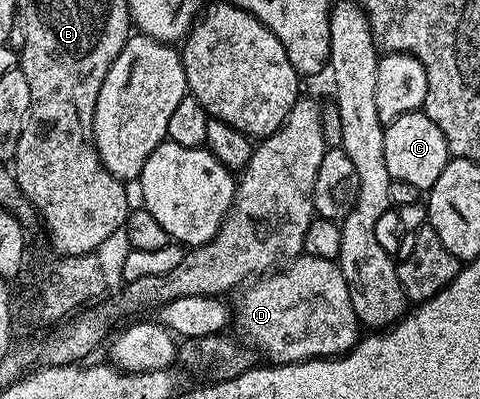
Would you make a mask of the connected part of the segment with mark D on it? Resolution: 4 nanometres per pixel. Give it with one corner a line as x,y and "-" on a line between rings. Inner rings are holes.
299,256
280,271
254,280
240,293
237,309
235,305
236,336
273,365
339,357
348,353
359,340
355,307
351,307
351,295
341,266
334,260

